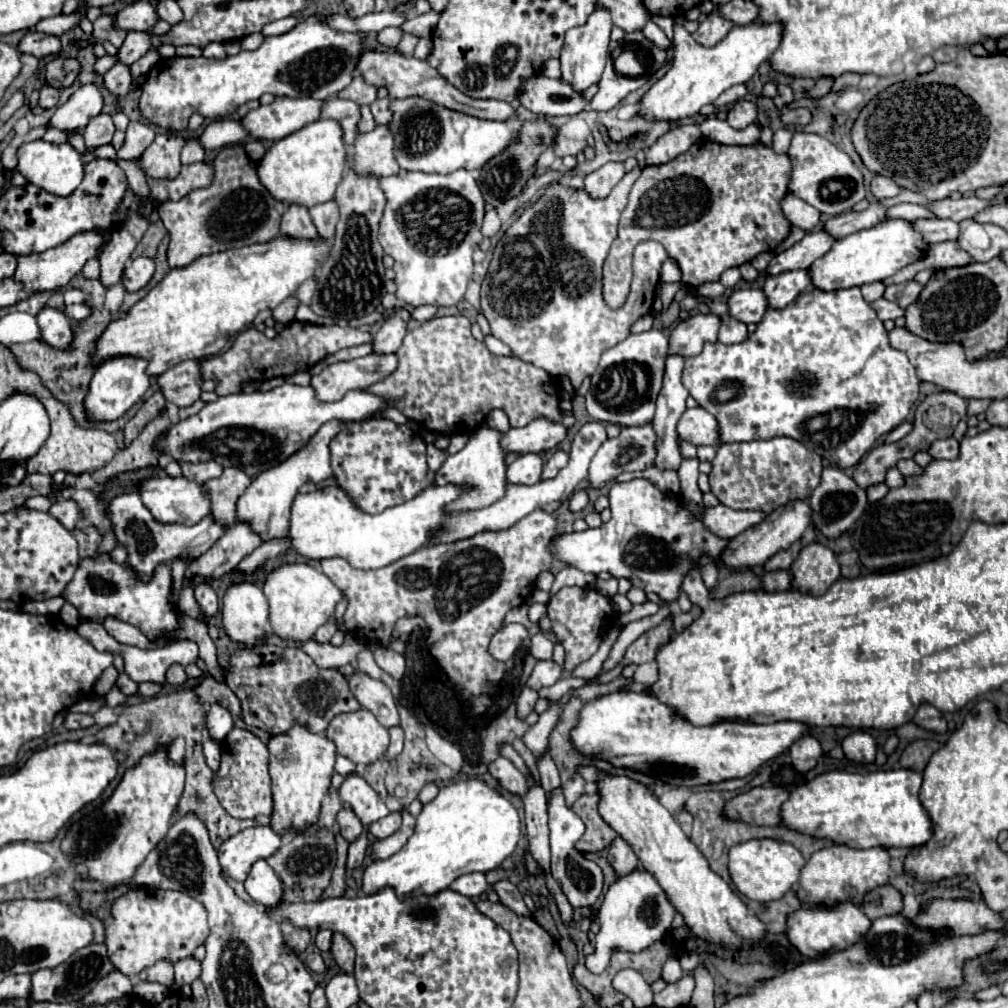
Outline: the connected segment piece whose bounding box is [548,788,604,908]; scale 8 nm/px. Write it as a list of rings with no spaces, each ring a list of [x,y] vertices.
[[[554,788],[548,794],[548,816],[550,816],[550,848],[552,848],[550,870],[552,870],[552,876],[556,878],[556,882],[560,884],[562,892],[566,894],[568,902],[574,908],[594,906],[594,902],[598,900],[598,896],[602,892],[604,876],[602,876],[602,870],[592,860],[586,860],[578,850],[574,850],[574,844],[584,834],[584,822],[566,806],[562,788]]]

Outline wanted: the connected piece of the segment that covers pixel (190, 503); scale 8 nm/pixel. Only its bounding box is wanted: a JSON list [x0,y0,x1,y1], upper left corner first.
[140,476,212,524]

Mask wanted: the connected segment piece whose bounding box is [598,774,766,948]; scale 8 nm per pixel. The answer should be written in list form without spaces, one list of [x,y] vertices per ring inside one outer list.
[[[604,774],[604,778],[598,780],[598,794],[600,816],[634,848],[642,868],[658,880],[696,936],[730,948],[750,948],[758,944],[766,934],[764,924],[754,916],[754,912],[750,914],[740,896],[734,894],[734,890],[708,866],[708,860],[690,842],[674,816],[658,802],[646,784],[628,776]]]

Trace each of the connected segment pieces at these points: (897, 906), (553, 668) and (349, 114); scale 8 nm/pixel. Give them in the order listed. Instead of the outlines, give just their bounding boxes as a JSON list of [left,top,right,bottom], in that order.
[[862,884,902,920],[526,660,562,690],[322,98,360,146]]

